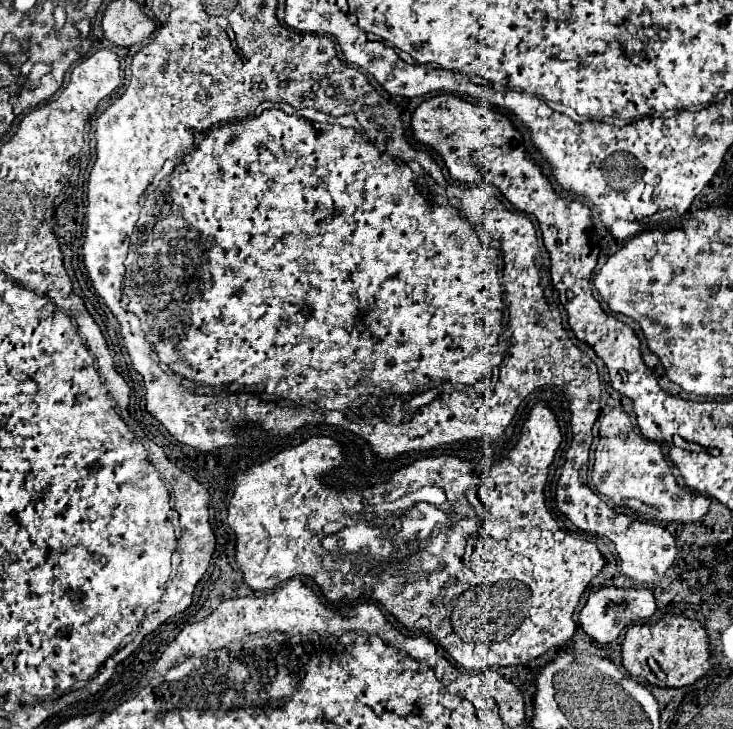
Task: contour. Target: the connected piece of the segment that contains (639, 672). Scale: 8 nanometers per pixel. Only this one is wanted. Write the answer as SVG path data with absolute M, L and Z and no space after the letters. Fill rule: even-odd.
M666 614L656 624L634 624L628 628L626 638L622 642L622 666L632 676L640 676L650 684L656 686L670 686L670 688L682 688L688 684L694 684L700 676L704 676L710 670L708 662L710 650L708 650L708 636L706 630L698 620L690 620L686 616L674 616ZM648 660L656 660L664 676L660 678L648 664Z

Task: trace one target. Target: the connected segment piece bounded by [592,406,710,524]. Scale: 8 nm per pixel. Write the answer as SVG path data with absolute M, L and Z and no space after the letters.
M622 406L612 408L602 418L600 442L592 468L592 484L613 504L632 508L642 516L647 516L647 520L656 522L696 522L708 512L710 506L708 496L688 492L678 486L660 446L634 432L630 416L622 410Z

